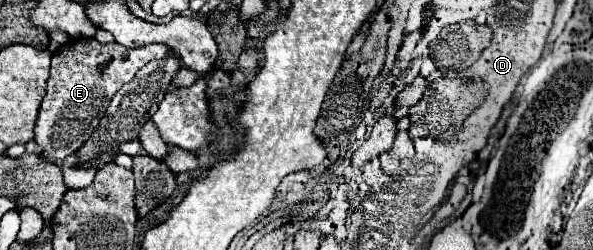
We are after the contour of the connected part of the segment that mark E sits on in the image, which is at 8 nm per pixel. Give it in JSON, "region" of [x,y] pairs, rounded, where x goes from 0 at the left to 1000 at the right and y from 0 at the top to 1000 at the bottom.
{"region":[[[159,152],[118,160],[105,176],[88,216],[88,272],[81,312],[78,384],[71,400],[61,496],[57,496],[57,560],[71,592],[71,632],[78,648],[98,648],[125,616],[148,544],[162,520],[162,496],[179,456],[182,400],[219,328],[229,288],[250,256],[253,240],[270,240],[283,216],[287,192],[280,176],[250,176],[239,192],[209,192],[202,176],[169,176]]]}

